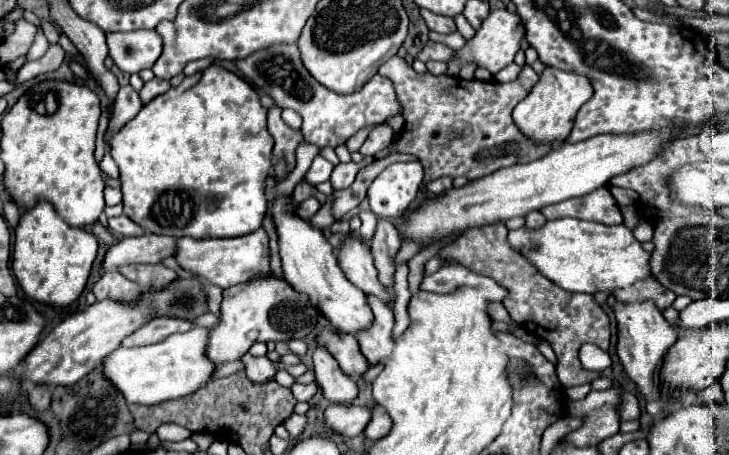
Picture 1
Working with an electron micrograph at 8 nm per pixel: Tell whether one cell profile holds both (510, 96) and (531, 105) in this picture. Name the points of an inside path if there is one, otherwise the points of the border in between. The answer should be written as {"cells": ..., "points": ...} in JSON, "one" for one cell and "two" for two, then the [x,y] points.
{"cells":"two","points":[[540,74],[539,80],[531,89],[531,92],[514,108],[512,116],[515,125],[538,144],[547,144],[548,142],[559,143]]}

